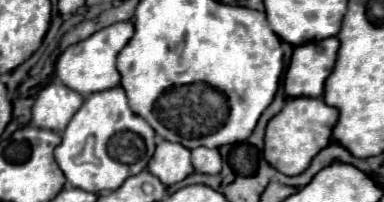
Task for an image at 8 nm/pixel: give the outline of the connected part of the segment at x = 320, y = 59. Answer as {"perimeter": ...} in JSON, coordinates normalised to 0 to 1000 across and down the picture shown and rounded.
{"perimeter":[[[875,178],[771,228],[740,396],[745,465],[760,485],[781,465],[839,475],[844,406],[875,307],[880,228]]]}

